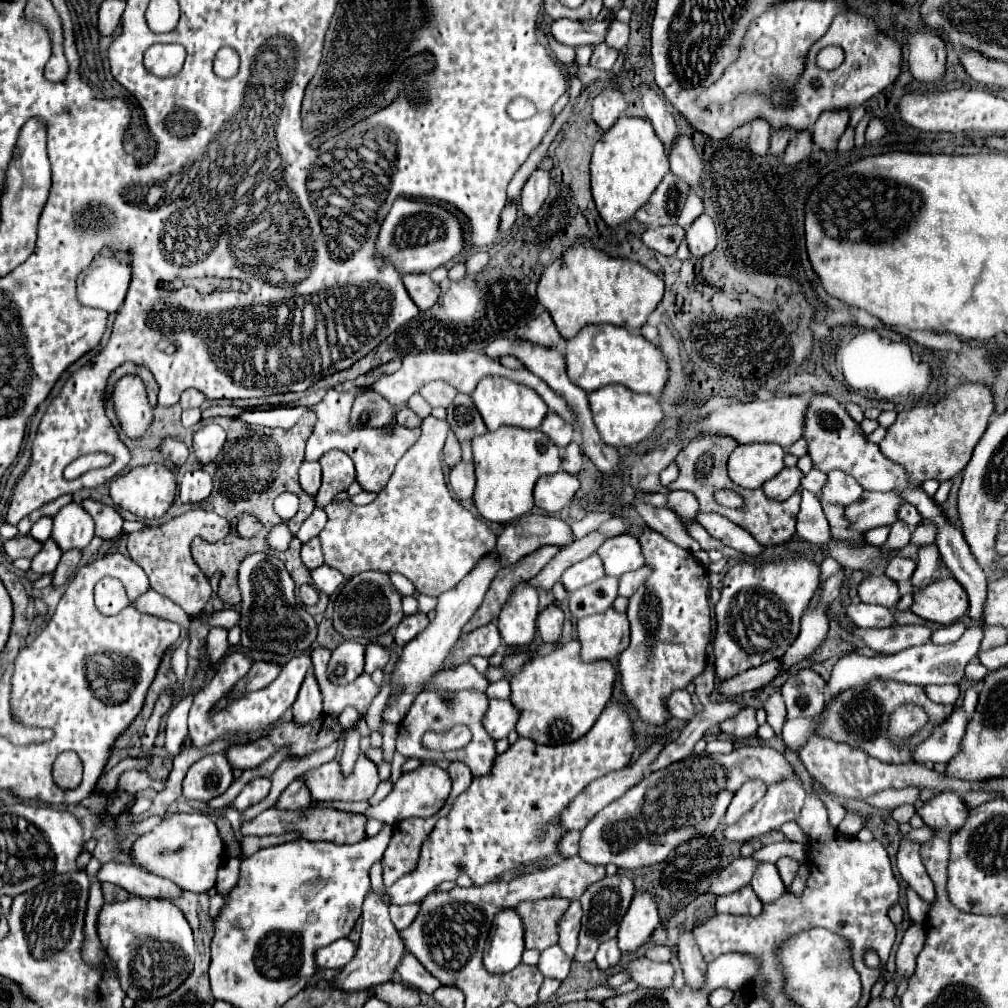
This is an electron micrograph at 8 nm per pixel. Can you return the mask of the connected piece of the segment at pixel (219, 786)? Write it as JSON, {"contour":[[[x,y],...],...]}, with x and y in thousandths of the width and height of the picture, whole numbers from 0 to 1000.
{"contour":[[[209,748],[188,762],[182,774],[182,788],[186,794],[207,796],[219,790],[229,776],[231,766],[223,748]]]}

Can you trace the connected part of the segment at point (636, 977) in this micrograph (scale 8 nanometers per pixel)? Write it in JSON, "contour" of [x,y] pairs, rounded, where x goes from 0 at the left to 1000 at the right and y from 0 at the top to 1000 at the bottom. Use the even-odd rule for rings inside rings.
{"contour":[[[630,950],[622,956],[626,972],[640,980],[662,980],[668,972],[668,958],[664,954],[648,954],[644,950]]]}

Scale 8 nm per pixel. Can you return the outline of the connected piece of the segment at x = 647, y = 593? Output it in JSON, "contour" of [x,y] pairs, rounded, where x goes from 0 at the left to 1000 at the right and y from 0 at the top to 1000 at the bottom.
{"contour":[[[642,522],[632,536],[640,560],[646,562],[648,567],[624,593],[622,611],[626,617],[626,639],[614,651],[614,667],[624,696],[634,704],[640,716],[652,720],[662,714],[662,702],[658,700],[660,692],[668,685],[680,683],[699,663],[699,643],[705,635],[705,581],[701,563],[680,544]]]}

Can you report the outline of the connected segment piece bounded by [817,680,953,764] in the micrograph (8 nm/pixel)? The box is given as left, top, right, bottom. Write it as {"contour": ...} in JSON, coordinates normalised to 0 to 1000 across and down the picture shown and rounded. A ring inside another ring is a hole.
{"contour":[[[866,675],[864,679],[856,681],[856,683],[846,683],[842,687],[836,687],[834,690],[830,690],[818,710],[818,716],[814,718],[814,722],[811,724],[813,730],[818,732],[826,732],[828,736],[840,736],[844,740],[852,740],[856,742],[862,750],[878,756],[878,758],[898,758],[898,756],[906,756],[906,744],[902,744],[900,740],[890,742],[880,734],[880,718],[882,718],[882,710],[884,706],[898,698],[898,696],[906,696],[912,698],[920,704],[922,708],[922,716],[920,720],[910,728],[912,736],[920,734],[920,730],[924,730],[926,722],[930,718],[934,718],[943,706],[945,700],[936,700],[936,698],[928,698],[920,692],[920,688],[916,687],[916,683],[912,681],[904,681],[904,679],[892,679],[886,675]]]}

